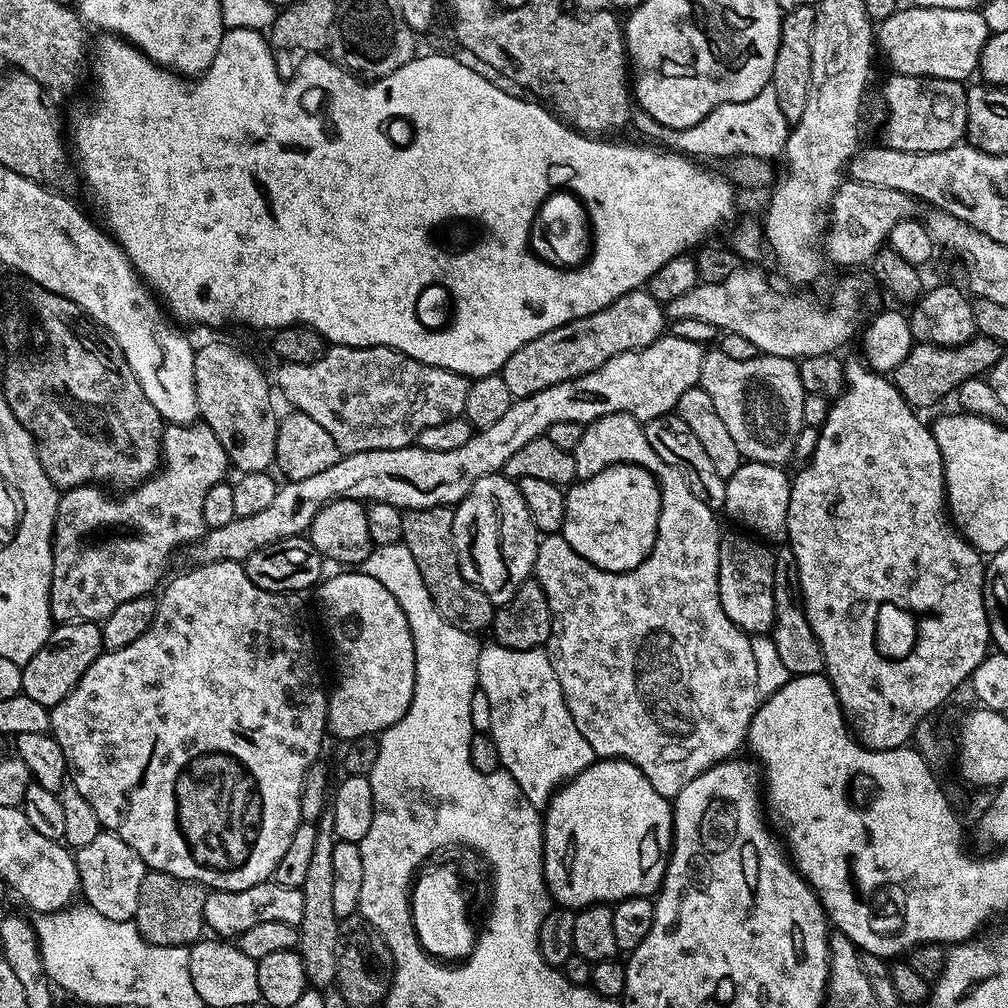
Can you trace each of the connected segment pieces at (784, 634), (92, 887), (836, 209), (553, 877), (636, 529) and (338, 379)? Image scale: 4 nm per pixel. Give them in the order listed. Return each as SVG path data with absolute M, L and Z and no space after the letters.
M781 546L774 552L774 618L776 623L772 626L770 639L776 656L780 659L782 667L792 676L818 676L824 672L824 655L818 646L818 638L814 638L814 630L810 630L810 622L804 613L804 597L800 594L800 575L798 574L798 562L794 558L794 550L787 546Z
M101 830L94 838L81 848L75 849L76 869L80 879L79 895L88 907L98 910L102 918L111 918L114 922L132 922L138 910L138 890L142 890L142 878L145 866L142 858L118 838L118 834Z
M845 179L832 200L828 231L822 241L825 257L836 264L867 265L879 248L885 247L890 230L894 230L898 222L909 219L915 208L918 208L917 201L902 194L902 190L866 186L866 182Z
M597 759L595 764L582 770L582 774L578 774L567 784L556 789L548 807L543 809L542 819L544 821L544 881L548 883L548 895L557 905L579 910L589 904L615 905L617 900L635 896L652 898L660 891L660 883L664 881L668 857L672 850L672 804L669 797L658 794L658 790L650 786L650 778L646 778L646 774L642 774L642 770L638 770L638 766L634 766L629 760Z
M612 464L601 472L593 472L587 478L573 483L565 491L564 501L566 518L562 534L572 549L586 558L586 562L607 572L629 572L652 553L662 511L662 485L648 469L637 464Z
M337 344L329 347L322 358L318 358L318 362L310 362L309 364L285 364L279 365L280 369L276 372L276 380L274 376L274 384L286 399L292 403L291 407L302 414L310 414L310 418L314 418L314 422L318 422L318 426L322 426L322 430L326 430L326 434L330 434L330 438L334 438L334 442L341 450L341 453L365 452L366 450L394 450L395 448L407 448L419 437L420 431L430 426L438 426L438 422L446 422L447 419L463 417L464 407L466 406L466 394L468 393L469 377L459 376L445 368L438 366L430 366L418 362L414 358L410 358L406 354L402 354L393 348L351 348L345 344Z

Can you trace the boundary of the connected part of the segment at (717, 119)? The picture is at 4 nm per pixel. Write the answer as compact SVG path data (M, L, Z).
M771 86L763 88L754 98L746 102L730 102L710 110L694 126L685 128L667 128L658 123L650 114L636 110L633 111L631 123L644 136L649 136L649 141L659 142L669 150L684 153L685 156L693 158L704 158L700 156L757 156L769 161L772 156L779 157L784 151L790 122L782 114L778 107L778 94L774 94Z

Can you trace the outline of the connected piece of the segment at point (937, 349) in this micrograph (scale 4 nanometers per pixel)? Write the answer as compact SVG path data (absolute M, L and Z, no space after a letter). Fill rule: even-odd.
M979 334L954 348L916 342L910 354L906 354L906 358L902 358L901 364L890 374L890 379L904 401L911 404L913 409L932 408L943 396L951 397L962 382L975 376L983 377L992 365L998 363L1001 355L1002 345L994 338Z

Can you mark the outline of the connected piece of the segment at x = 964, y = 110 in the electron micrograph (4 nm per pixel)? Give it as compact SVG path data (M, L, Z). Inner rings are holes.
M889 75L884 84L884 108L888 117L884 120L884 140L887 147L911 152L946 150L965 139L968 130L968 88L959 80L943 80L933 76Z

